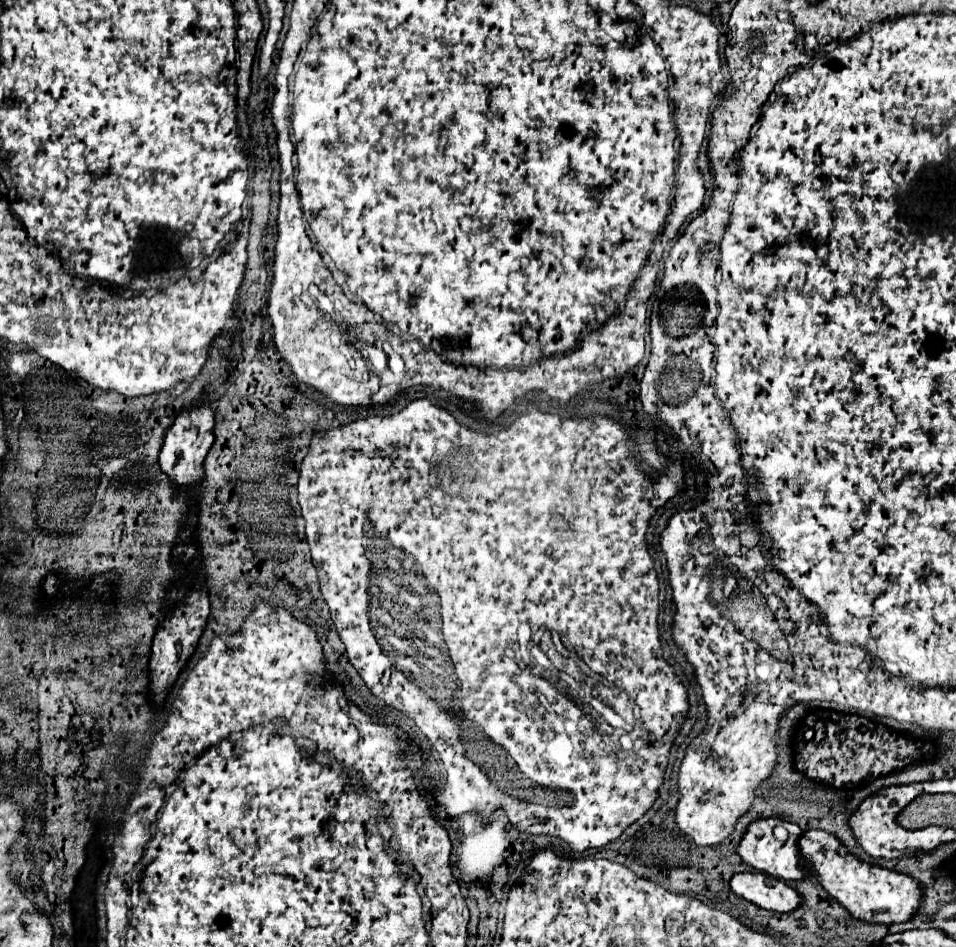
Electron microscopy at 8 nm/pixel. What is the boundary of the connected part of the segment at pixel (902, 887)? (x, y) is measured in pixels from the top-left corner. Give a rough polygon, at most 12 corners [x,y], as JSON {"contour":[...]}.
{"contour":[[807,830],[813,878],[853,918],[907,922],[915,878],[863,862],[837,836]]}

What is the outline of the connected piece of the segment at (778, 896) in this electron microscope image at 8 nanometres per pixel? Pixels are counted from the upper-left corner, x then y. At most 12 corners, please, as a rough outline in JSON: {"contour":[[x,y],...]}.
{"contour":[[763,872],[731,878],[731,890],[763,910],[793,912],[803,896]]}

